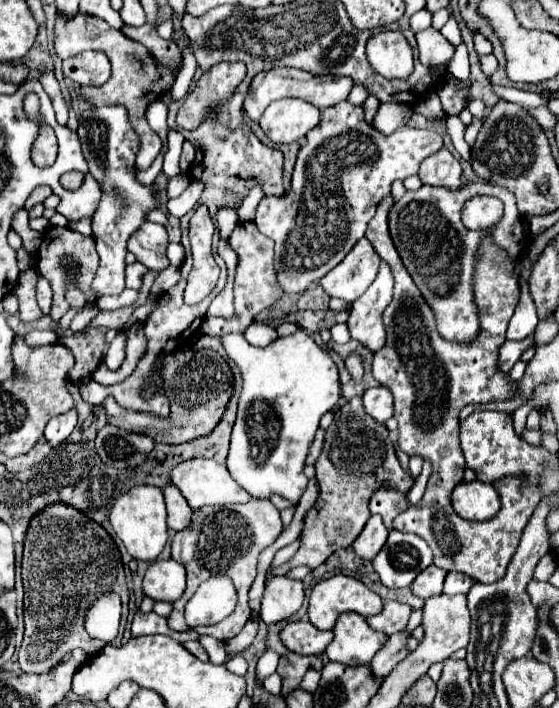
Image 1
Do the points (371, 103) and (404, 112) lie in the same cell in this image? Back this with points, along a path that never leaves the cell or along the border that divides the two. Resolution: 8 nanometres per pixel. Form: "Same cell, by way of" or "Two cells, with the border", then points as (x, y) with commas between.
Two cells, with the border (371, 124), (373, 123), (374, 117), (376, 116), (378, 109), (380, 108), (381, 102)

